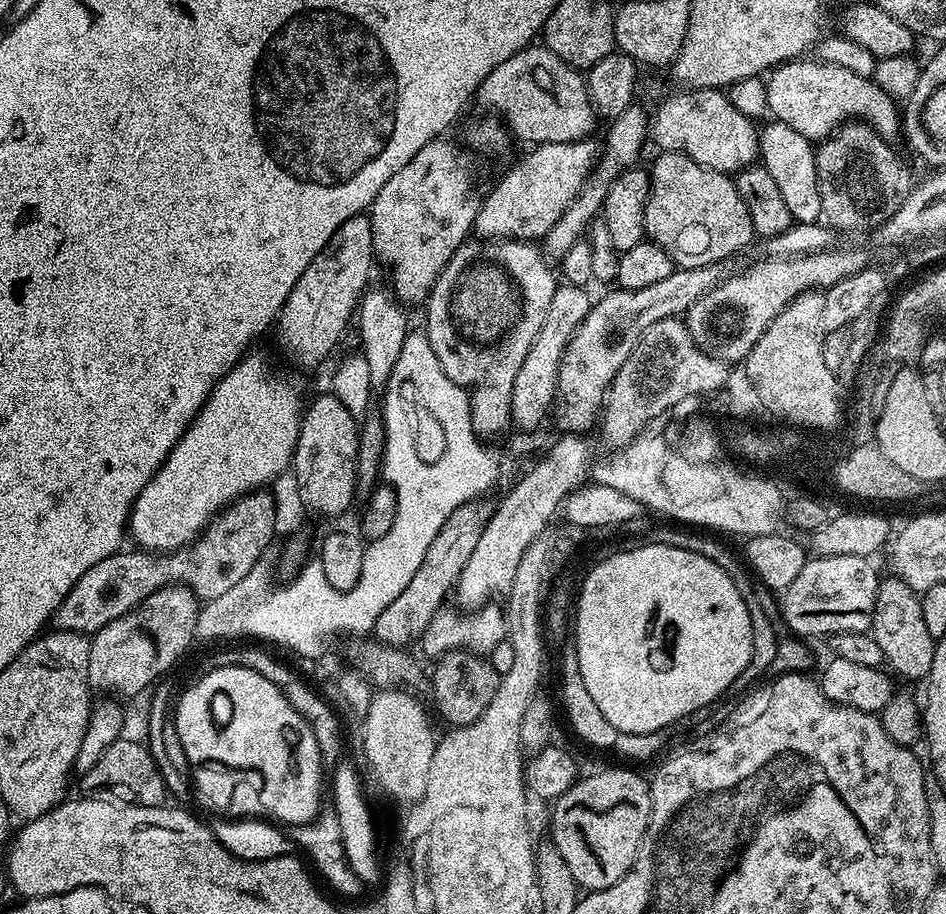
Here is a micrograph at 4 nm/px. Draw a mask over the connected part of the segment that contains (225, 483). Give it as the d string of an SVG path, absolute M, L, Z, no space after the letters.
M253 354L245 355L241 360L229 370L225 376L219 380L216 387L213 388L208 400L200 407L200 413L196 419L189 424L187 430L181 436L180 440L172 448L172 453L169 454L164 464L154 474L154 478L145 488L140 491L140 496L132 503L130 513L130 536L137 540L139 547L144 550L175 550L178 548L187 548L201 532L207 528L213 516L224 511L229 504L238 496L247 496L253 490L263 489L268 486L275 476L280 476L283 472L289 471L292 463L292 455L296 449L298 442L298 434L300 433L300 421L302 413L306 407L306 399L300 393L300 384L292 376L287 376L284 372L276 372L276 368L264 356L252 356Z

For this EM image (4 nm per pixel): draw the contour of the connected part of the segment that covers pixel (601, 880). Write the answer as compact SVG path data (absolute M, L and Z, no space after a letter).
M604 768L593 776L577 779L560 797L554 800L552 808L551 843L555 844L566 870L574 874L577 885L588 892L597 892L614 886L630 870L638 854L638 846L644 837L652 813L652 790L647 779L628 768Z

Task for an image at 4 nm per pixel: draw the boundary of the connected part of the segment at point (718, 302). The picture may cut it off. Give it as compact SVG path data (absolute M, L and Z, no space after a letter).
M833 246L823 252L812 252L809 256L794 256L791 258L763 258L757 264L752 264L741 276L729 274L718 286L706 293L698 302L694 302L686 313L686 323L692 339L711 356L717 356L729 366L739 365L748 357L754 342L762 338L766 326L774 322L774 318L796 296L816 289L827 290L833 288L842 278L850 278L858 274L863 268L869 267L870 260L860 248L839 248Z

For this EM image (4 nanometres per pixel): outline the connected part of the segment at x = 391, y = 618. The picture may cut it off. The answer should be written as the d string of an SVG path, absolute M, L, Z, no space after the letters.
M487 499L471 500L446 520L446 526L438 532L434 542L430 542L430 550L426 550L426 558L422 558L422 566L414 578L410 578L410 586L378 614L374 636L379 643L393 646L408 646L408 643L419 641L420 635L430 626L434 614L445 607L447 598L460 581L462 570L466 562L470 562L470 554L474 554L474 546L478 546L478 538L482 538L482 530L486 522L492 517L493 505L487 504Z

